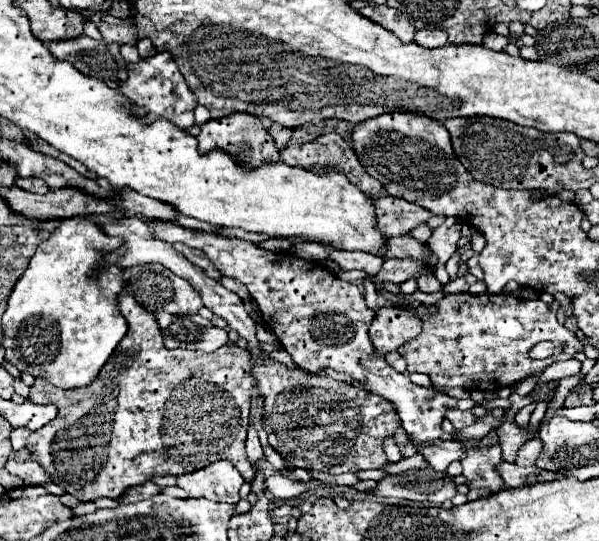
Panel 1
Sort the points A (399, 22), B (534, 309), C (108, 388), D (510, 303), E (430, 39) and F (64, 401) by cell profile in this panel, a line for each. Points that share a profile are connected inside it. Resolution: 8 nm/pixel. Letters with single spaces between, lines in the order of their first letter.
A
B D
C F
E

